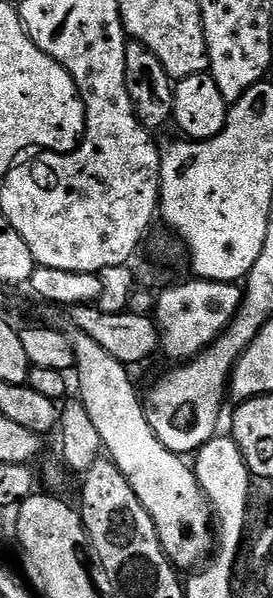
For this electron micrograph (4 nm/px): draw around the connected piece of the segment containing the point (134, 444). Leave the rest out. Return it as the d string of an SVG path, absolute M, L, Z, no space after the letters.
M75 332L72 337L74 343L74 364L76 374L78 373L78 393L83 407L88 411L88 416L92 418L92 427L102 440L102 448L108 454L109 460L128 479L132 491L136 491L136 499L148 511L152 523L156 527L156 535L164 547L166 557L179 570L190 571L195 567L201 566L209 558L214 547L214 530L212 528L212 514L210 504L196 479L193 468L186 465L179 454L168 451L160 439L156 439L156 431L146 418L143 398L138 397L138 389L134 386L134 381L130 378L131 370L125 365L121 365L104 347L99 347L93 339L88 339L88 335Z

